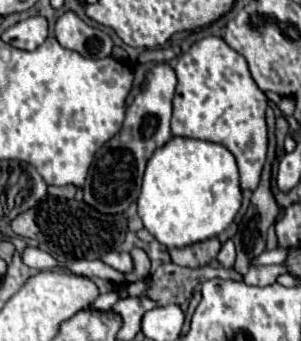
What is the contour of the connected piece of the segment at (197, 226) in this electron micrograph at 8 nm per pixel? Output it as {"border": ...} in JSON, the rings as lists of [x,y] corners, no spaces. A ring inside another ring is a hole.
{"border":[[[172,137],[148,161],[138,197],[138,213],[150,235],[164,247],[186,247],[220,235],[242,205],[234,155],[210,141]]]}

